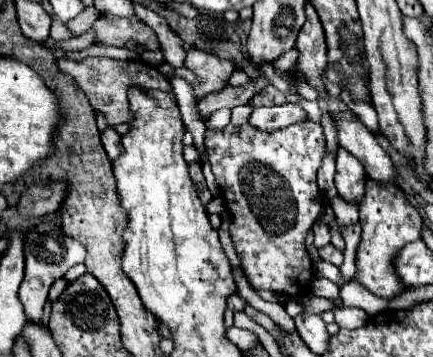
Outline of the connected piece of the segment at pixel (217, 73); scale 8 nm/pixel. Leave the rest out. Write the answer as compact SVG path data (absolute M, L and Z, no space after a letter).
M190 48L186 52L184 66L190 68L202 80L202 84L194 88L196 98L202 98L208 92L224 88L224 82L234 72L234 64L232 62L222 60L222 58L214 56L214 54L208 54L208 52L200 52L196 48Z

